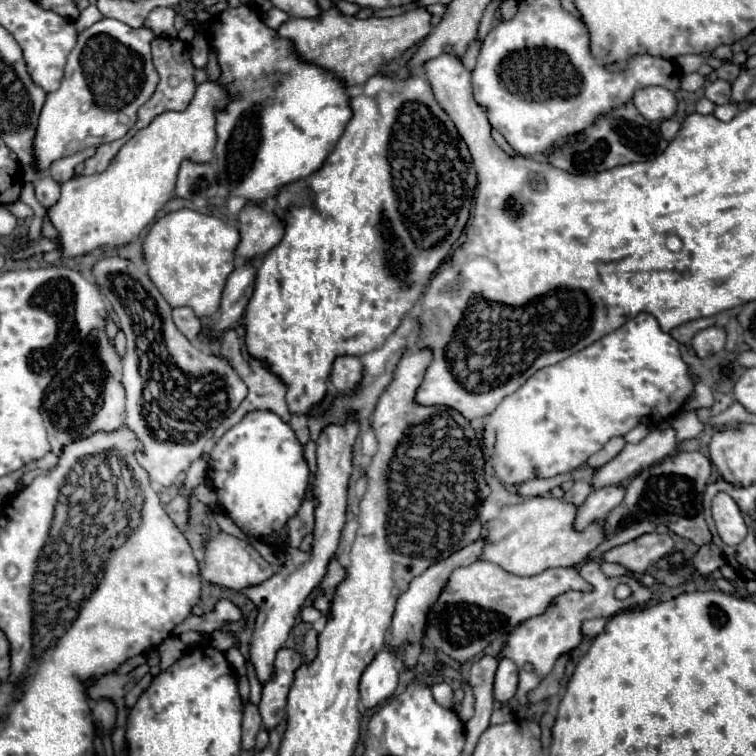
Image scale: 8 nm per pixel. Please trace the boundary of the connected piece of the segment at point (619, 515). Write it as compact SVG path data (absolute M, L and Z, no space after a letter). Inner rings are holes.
M681 452L665 458L655 466L649 466L647 470L641 470L627 484L625 498L619 504L619 508L611 510L611 514L607 514L607 518L603 520L605 540L589 554L589 558L601 560L603 552L619 544L631 542L641 534L655 532L657 524L667 524L669 530L673 530L677 536L683 536L695 542L697 546L703 546L703 542L711 542L711 532L705 524L701 504L709 476L711 476L711 462L701 452Z

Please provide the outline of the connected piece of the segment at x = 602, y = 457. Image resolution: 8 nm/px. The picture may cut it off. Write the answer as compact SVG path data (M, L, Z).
M611 438L599 452L595 452L589 460L587 460L587 466L591 468L599 468L603 464L607 464L609 460L613 460L625 446L625 440L623 438Z

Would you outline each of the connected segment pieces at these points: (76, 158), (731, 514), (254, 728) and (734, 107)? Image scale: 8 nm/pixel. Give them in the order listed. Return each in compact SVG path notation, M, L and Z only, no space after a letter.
M93 148L93 150L83 150L83 152L79 152L79 154L67 156L67 158L61 158L59 162L55 162L55 164L51 166L51 170L49 170L51 178L57 180L59 184L71 180L71 178L73 178L73 170L75 170L75 166L81 164L81 162L85 162L87 158L91 158L93 152L95 152L95 148Z
M719 492L713 498L713 504L715 504L715 520L719 532L747 532L743 514L739 514L739 508L735 506L735 500L729 494Z
M247 704L247 710L243 712L243 740L241 740L243 750L253 750L255 736L259 730L261 730L259 710L257 710L257 706Z
M727 102L727 104L723 104L723 106L717 106L715 108L715 116L719 118L719 120L731 120L735 114L739 112L739 104L735 104L735 102Z

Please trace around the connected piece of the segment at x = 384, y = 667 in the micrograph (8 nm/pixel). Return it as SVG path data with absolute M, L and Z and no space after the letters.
M391 650L379 652L361 676L361 704L371 710L389 700L397 688L399 672L395 668L395 654Z

